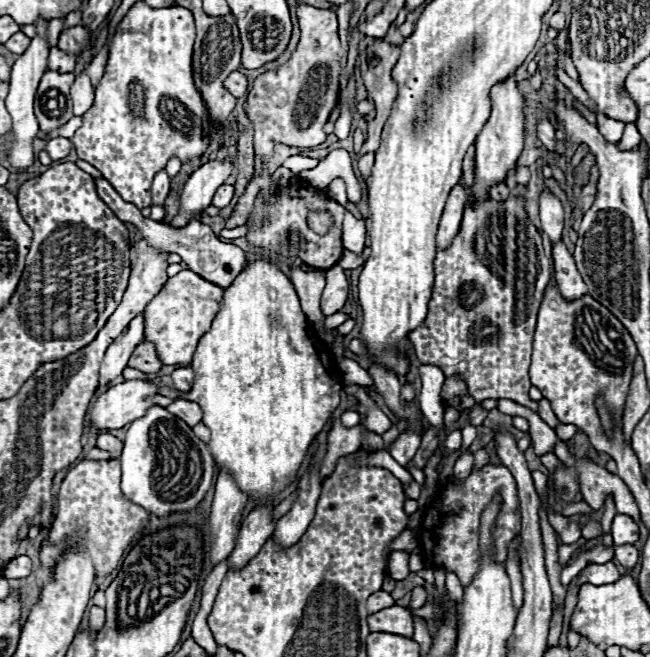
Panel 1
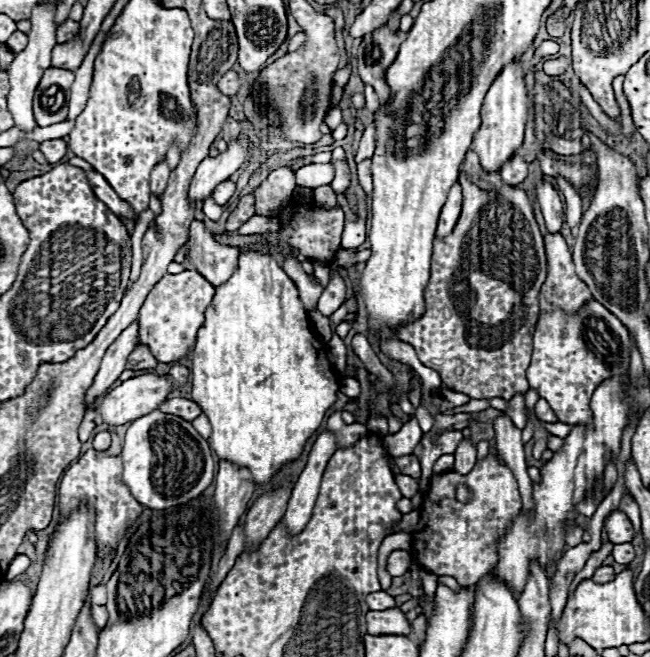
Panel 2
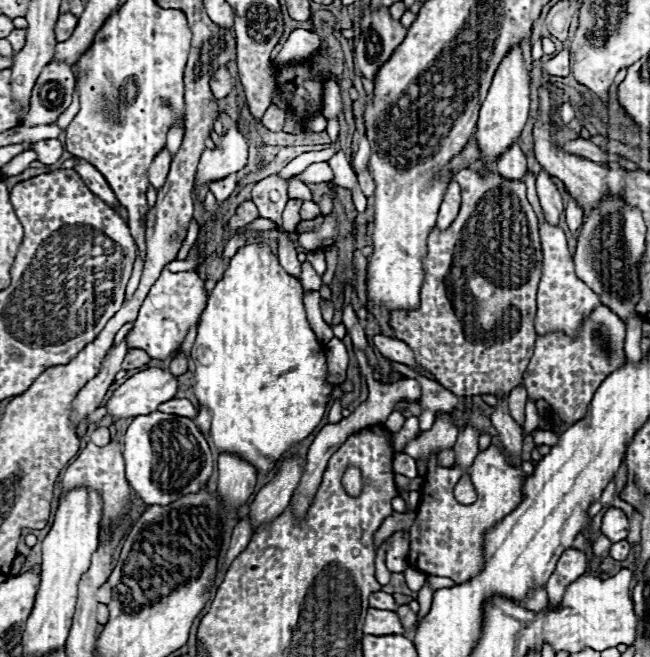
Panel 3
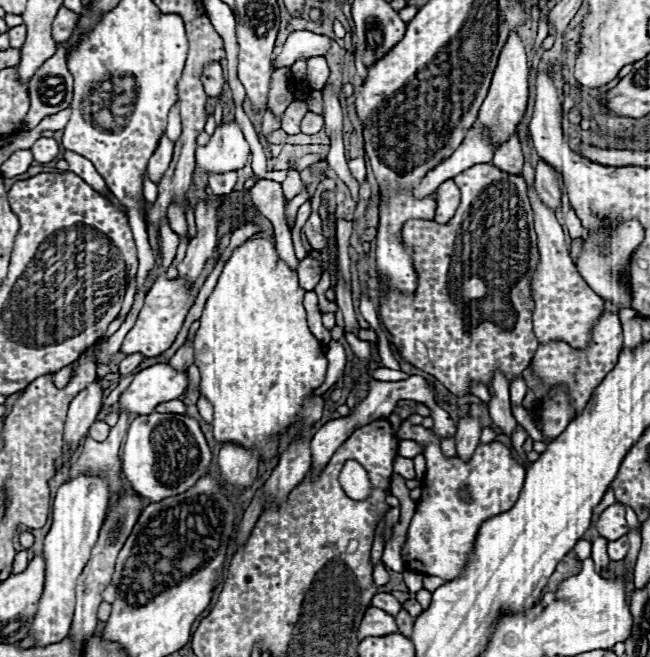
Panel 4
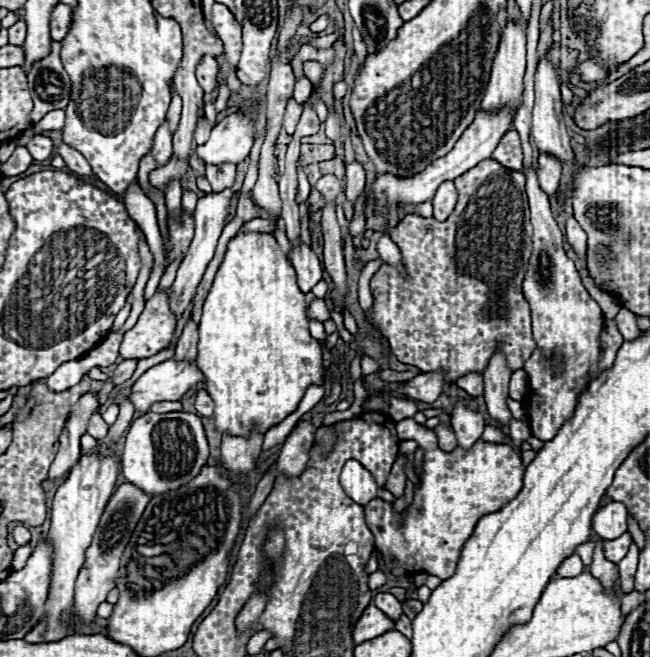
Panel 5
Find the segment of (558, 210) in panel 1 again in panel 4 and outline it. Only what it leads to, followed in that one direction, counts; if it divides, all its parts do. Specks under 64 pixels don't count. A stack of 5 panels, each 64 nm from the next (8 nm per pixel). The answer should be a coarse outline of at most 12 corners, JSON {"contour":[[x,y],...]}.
{"contour":[[544,164],[536,166],[538,198],[550,208],[560,208],[558,172]]}

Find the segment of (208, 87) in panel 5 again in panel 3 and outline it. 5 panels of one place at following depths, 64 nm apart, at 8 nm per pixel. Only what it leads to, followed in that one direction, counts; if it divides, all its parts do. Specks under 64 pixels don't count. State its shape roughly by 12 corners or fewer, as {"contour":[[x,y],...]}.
{"contour":[[226,68],[214,74],[210,88],[216,98],[226,98],[234,78]]}

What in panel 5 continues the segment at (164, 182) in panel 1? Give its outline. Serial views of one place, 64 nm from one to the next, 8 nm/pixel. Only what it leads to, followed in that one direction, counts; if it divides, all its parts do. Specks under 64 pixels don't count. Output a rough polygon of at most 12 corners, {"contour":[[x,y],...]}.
{"contour":[[168,122],[158,128],[152,142],[158,168],[172,156],[172,134]]}

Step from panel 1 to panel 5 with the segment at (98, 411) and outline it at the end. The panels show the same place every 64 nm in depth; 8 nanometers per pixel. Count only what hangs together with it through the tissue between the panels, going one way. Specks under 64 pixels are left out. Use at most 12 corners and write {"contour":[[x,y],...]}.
{"contour":[[194,362],[146,370],[128,400],[138,412],[180,400],[204,382]]}

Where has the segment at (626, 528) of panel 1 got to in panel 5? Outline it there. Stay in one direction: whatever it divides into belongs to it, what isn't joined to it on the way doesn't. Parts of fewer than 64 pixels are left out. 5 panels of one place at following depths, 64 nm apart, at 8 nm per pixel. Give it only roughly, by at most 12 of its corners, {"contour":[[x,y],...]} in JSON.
{"contour":[[602,506],[592,528],[604,540],[626,532],[626,506]]}

